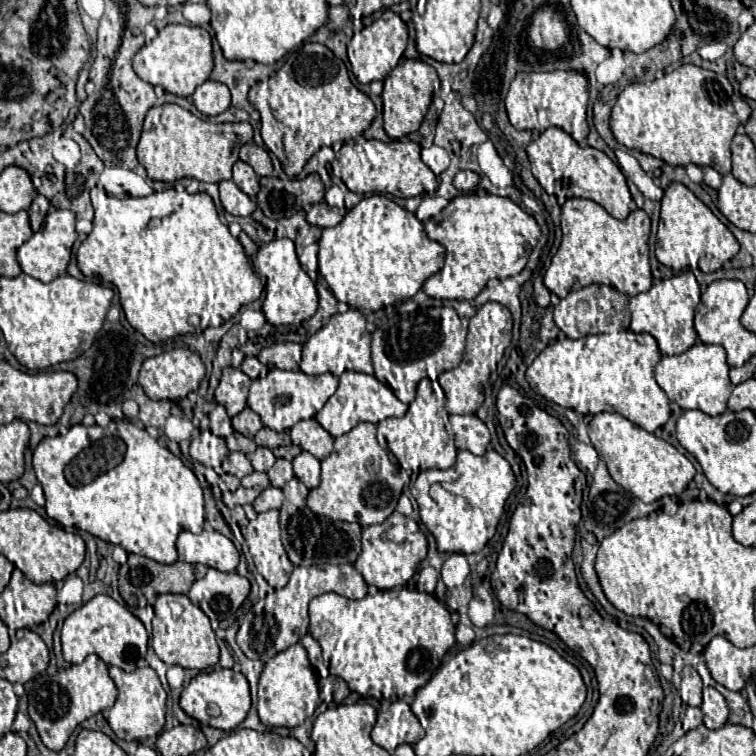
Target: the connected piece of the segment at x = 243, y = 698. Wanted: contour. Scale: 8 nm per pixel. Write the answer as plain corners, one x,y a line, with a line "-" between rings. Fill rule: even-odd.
210,670
200,672
180,694
180,708
202,726
212,726
224,732
232,732
250,710
248,680
240,672

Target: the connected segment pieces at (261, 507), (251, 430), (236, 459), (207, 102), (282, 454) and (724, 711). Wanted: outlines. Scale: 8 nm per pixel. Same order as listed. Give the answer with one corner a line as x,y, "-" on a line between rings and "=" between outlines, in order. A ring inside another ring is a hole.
266,488
256,500
254,500
254,510
256,512
268,512
268,510
278,510
282,506
282,500
284,500
284,494
280,488
=
244,408
240,414
236,414
232,418
232,428
236,432
240,432
242,436
246,436
246,438
254,438
254,434
260,428
264,428
264,424
262,424
260,416
252,408
=
230,452
228,457
223,461
222,468
225,473
238,476
238,478
244,478
244,476
248,476
248,474
254,472
250,460
242,452
=
206,80
192,94
192,104
204,116
218,116
230,106
230,90
214,80
=
280,446
274,450
276,458
286,458
286,460
294,460
300,452
302,452
300,446
=
704,686
704,700
702,700
702,712
704,712
704,726
706,728
722,728
728,720
728,706
724,696
712,688
712,686

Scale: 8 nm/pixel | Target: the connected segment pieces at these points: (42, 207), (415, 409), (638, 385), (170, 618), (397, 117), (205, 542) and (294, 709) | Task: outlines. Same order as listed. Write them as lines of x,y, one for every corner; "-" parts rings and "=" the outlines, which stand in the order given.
36,196
30,210
28,210
28,216
30,216
30,224
32,224
32,230
36,232
42,224
42,220
46,218
48,214
48,208
50,208
50,202
44,198
44,196
=
430,378
420,380
416,398
410,404
406,416
386,418
384,422
378,424
378,432
384,434
384,438
388,442
388,450
396,456
396,460
404,468
410,468
414,474
418,474
422,470
430,470
430,468
444,470
456,462
456,446
444,428
444,420
438,416
438,402
436,402
434,390
430,386
=
624,330
578,340
564,338
546,346
536,356
526,370
526,380
534,392
562,408
592,416
598,412
616,412
654,434
670,418
670,400
654,380
658,360
660,350
650,334
=
160,594
154,604
152,620
152,648
156,656
166,664
176,664
192,670
208,670
218,664
220,648
210,628
208,616
190,602
184,594
=
402,60
384,80
384,92
382,92
382,102
384,102
384,130
386,134
396,140
402,138
410,132
416,132
424,120
424,114
432,102
432,92
434,88
440,86
440,80
436,70
422,62
422,60
=
184,530
176,540
176,548
188,564
204,564
220,572
234,572
240,560
236,546
226,536
214,530
200,534
=
302,644
290,646
288,650
276,654
264,664
258,682
258,714
264,726
296,728
314,714
316,706
318,706
318,682

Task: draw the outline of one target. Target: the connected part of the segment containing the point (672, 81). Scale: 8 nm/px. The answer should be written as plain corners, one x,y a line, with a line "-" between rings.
684,64
660,80
626,86
612,108
610,128
614,138
630,150
650,154
670,166
710,166
724,176
732,169
732,138
751,112
740,94
732,95
726,76

